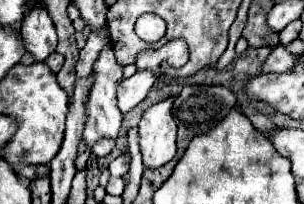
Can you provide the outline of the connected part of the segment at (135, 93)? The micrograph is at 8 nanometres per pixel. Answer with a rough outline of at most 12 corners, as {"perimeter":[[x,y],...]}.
{"perimeter":[[136,71],[116,91],[118,109],[132,111],[148,95],[156,77]]}

